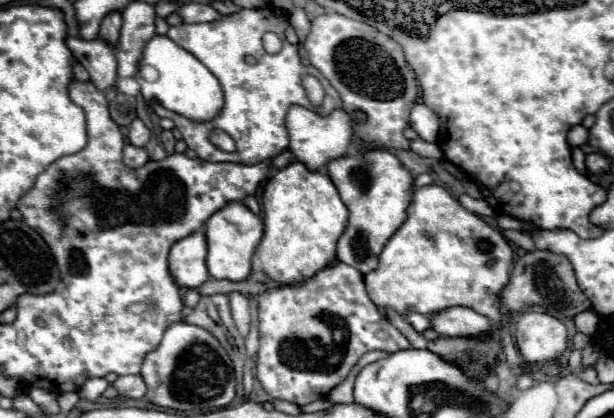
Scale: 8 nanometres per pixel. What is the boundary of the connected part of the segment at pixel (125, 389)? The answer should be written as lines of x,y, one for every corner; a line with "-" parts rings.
118,376
118,380
112,386
124,398
142,398
146,392
146,386
140,376

